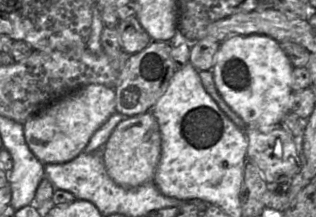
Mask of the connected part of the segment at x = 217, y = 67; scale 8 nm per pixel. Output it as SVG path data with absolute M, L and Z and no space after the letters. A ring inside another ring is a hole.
M235 35L220 43L212 75L216 89L250 128L268 132L289 112L293 66L280 43L265 35Z

